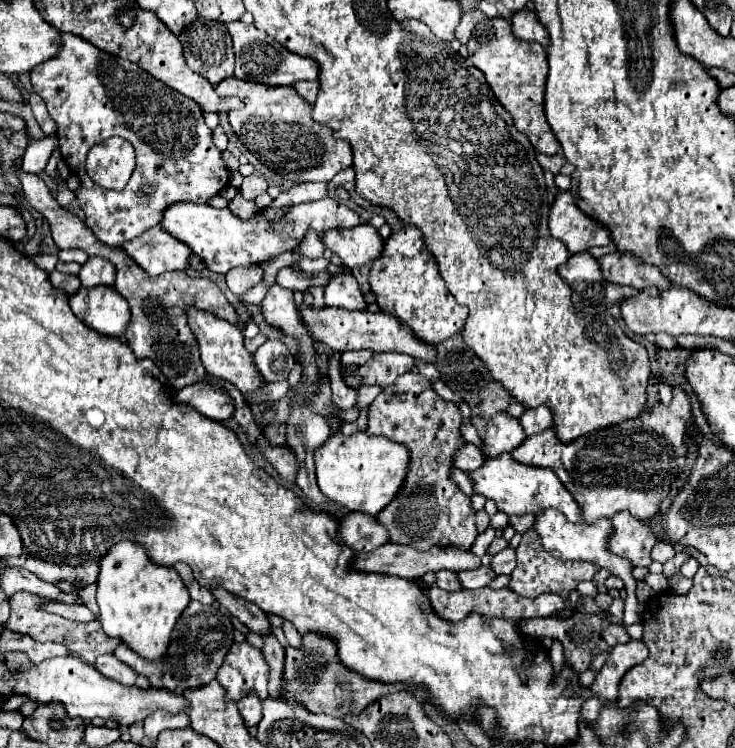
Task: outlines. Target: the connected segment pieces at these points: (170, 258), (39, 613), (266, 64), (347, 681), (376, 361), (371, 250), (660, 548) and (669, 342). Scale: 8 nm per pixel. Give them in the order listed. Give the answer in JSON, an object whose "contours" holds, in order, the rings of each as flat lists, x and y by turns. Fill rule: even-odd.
{"contours":[[[152,227,140,237,126,241,122,247,152,277,164,271,188,269,194,255,188,245,178,241,168,231,164,233,162,227]],[[18,591,16,595,10,597,10,619,6,621,6,627,12,629,12,631,16,631,16,633,30,635,36,641,64,643,76,657,80,657,88,665,94,665,100,655,112,653,120,645,120,639,118,637,104,635,104,629,102,629,102,625,98,621,94,621,94,623,74,623,74,621,68,621,68,619,60,617,60,615,44,613,42,607,46,603,48,603,48,599,44,599,40,595,26,593,26,591]],[[232,21,226,27,232,35,234,53,236,53,234,77,244,79,244,81,264,83,264,85,294,85,296,81,304,81,304,79,312,81,318,77,318,65,314,59,290,53,274,37,256,29,254,25,246,25,242,21]],[[308,633,302,637,304,647,298,651,294,647,286,649,286,671,284,677,288,681,288,697,296,697,312,713,324,713,332,717,344,717,346,713,360,713,364,705,376,701,384,693,402,691,404,685,380,685,378,681,368,681,366,677,358,677,356,673,344,669,336,655,336,645,328,641,328,637,320,637]],[[376,353,372,361,362,365,358,371,354,371,346,385,350,387,362,387,362,385,392,385,400,375,408,373,414,367,414,357,398,355,398,353]],[[358,225,356,229,340,229,340,233,328,233,324,247,336,253,350,269,374,263,384,251,384,239,372,225]],[[658,541,656,545,654,545,654,549,652,549,652,559,654,561,660,561,660,563,666,563,668,559,672,559,674,557,674,547,668,543,668,541]],[[659,333,655,336,655,346,660,350,668,350,677,347,677,343,671,335]]]}

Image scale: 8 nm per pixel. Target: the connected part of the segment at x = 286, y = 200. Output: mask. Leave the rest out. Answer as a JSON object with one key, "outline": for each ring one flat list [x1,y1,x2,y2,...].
{"outline":[[302,183,288,191,282,191,270,203,270,207,288,207,288,205,298,205,298,203,308,203,308,201,320,201,324,197,328,197,326,183]]}

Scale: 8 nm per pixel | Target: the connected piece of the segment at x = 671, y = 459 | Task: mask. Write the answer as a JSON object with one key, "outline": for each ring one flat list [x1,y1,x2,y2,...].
{"outline":[[678,385,672,387,672,395,674,397,672,397,670,405,656,403,654,407,642,409,634,419,628,419,628,421,622,421,618,425,592,431,592,433,588,433,584,437,578,437,576,441,570,441,570,443,562,443,556,437,556,429,550,427,544,433,528,437,528,441,524,441,524,445,520,445,520,449,516,449,516,453,510,453,510,455,518,463,524,463,524,465,550,467,558,475,558,479,564,483,564,487,572,493,576,503,580,505,582,513,584,513,582,519,586,523,598,521,602,517,610,519,624,509,630,511,634,517,642,519,642,521,652,519,660,511,662,499,666,499,670,495,672,483,676,481,678,473,684,469,686,459,688,459,686,441,692,439,690,433,688,433,688,427,692,427,692,423,694,423,690,397]]}

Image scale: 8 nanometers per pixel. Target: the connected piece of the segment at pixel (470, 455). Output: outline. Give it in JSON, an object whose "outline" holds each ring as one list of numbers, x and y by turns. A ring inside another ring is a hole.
{"outline":[[466,443,462,449,456,451,454,455,454,465,462,471,474,471,474,467,478,467,480,463,484,463,484,455,472,445,472,443]]}

